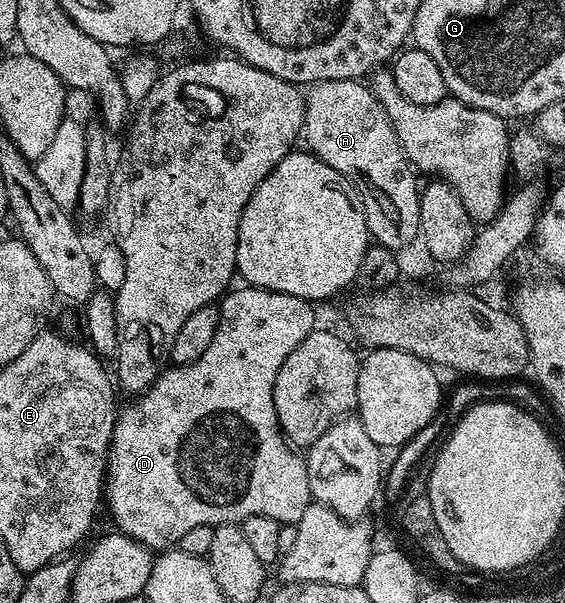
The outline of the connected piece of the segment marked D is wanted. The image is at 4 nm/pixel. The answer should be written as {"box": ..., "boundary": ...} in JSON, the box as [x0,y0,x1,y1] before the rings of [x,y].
{"box":[105,284,316,552],"boundary":[[[246,284],[240,287],[240,290],[232,289],[224,294],[218,303],[217,336],[213,336],[213,344],[209,344],[205,356],[201,356],[201,360],[193,360],[193,364],[188,366],[164,369],[158,380],[132,401],[135,402],[132,406],[127,406],[124,410],[122,407],[118,411],[115,420],[111,449],[107,452],[105,506],[106,509],[107,506],[111,509],[111,518],[115,521],[114,529],[118,533],[126,534],[155,552],[174,547],[181,540],[181,536],[185,536],[185,532],[192,528],[241,524],[249,516],[269,516],[280,524],[298,524],[301,516],[305,516],[305,508],[313,501],[309,492],[309,476],[304,455],[284,438],[283,431],[279,429],[277,412],[273,404],[273,384],[277,380],[277,372],[281,372],[281,364],[285,364],[285,356],[289,356],[289,352],[293,352],[293,348],[297,348],[297,344],[301,344],[301,340],[305,340],[305,336],[309,336],[312,330],[316,329],[316,307],[303,298],[289,296],[285,292],[262,290]]]}

